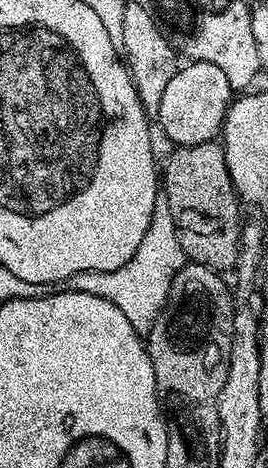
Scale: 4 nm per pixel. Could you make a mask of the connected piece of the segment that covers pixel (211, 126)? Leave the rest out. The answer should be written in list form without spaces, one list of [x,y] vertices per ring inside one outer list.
[[[186,61],[175,72],[175,76],[171,76],[163,92],[156,125],[161,125],[162,132],[173,141],[174,147],[214,141],[225,124],[225,113],[229,111],[229,103],[234,94],[226,75],[215,64]]]

